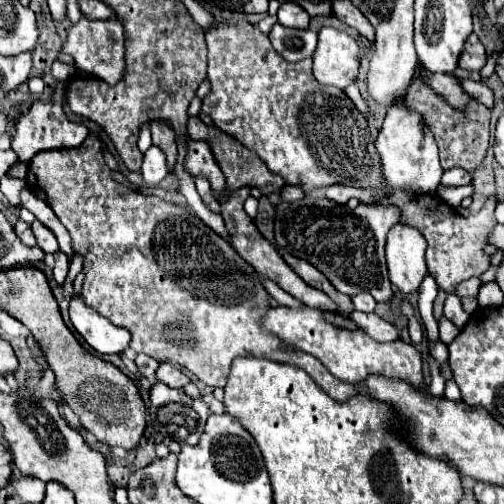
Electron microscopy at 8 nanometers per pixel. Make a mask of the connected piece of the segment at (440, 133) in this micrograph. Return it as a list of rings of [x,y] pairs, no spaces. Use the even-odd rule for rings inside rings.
[[[414,79],[404,95],[404,103],[408,109],[422,115],[424,123],[432,131],[438,149],[440,149],[440,163],[442,169],[462,167],[468,173],[474,173],[486,157],[488,151],[488,123],[490,123],[490,109],[482,105],[478,99],[470,99],[464,109],[454,109],[442,95],[430,89],[424,79]]]

